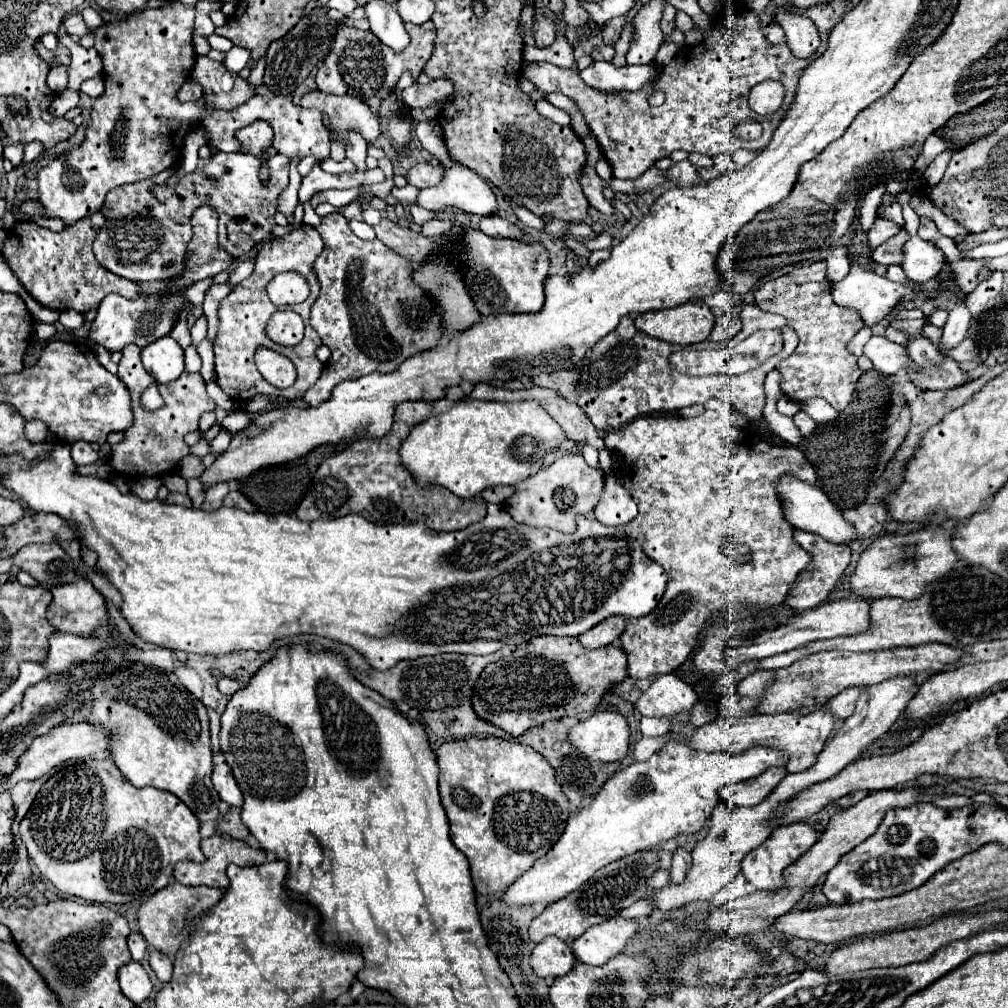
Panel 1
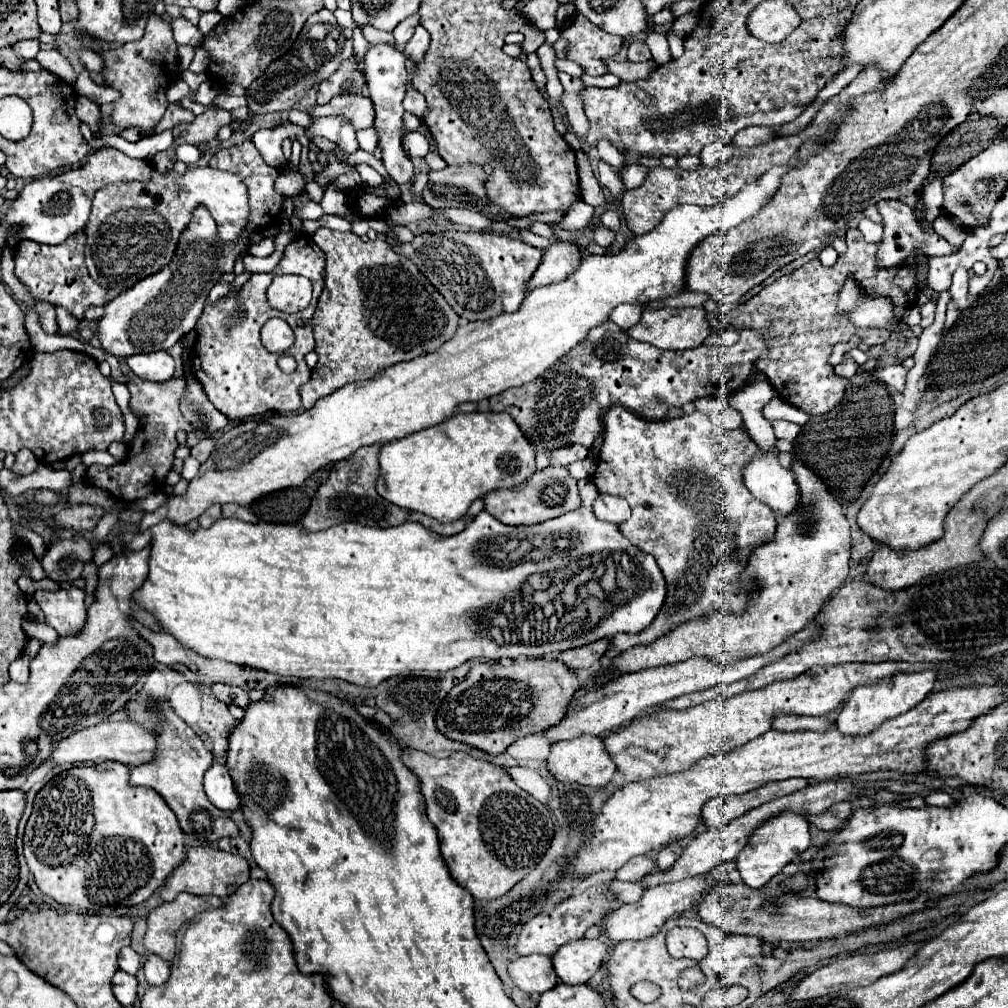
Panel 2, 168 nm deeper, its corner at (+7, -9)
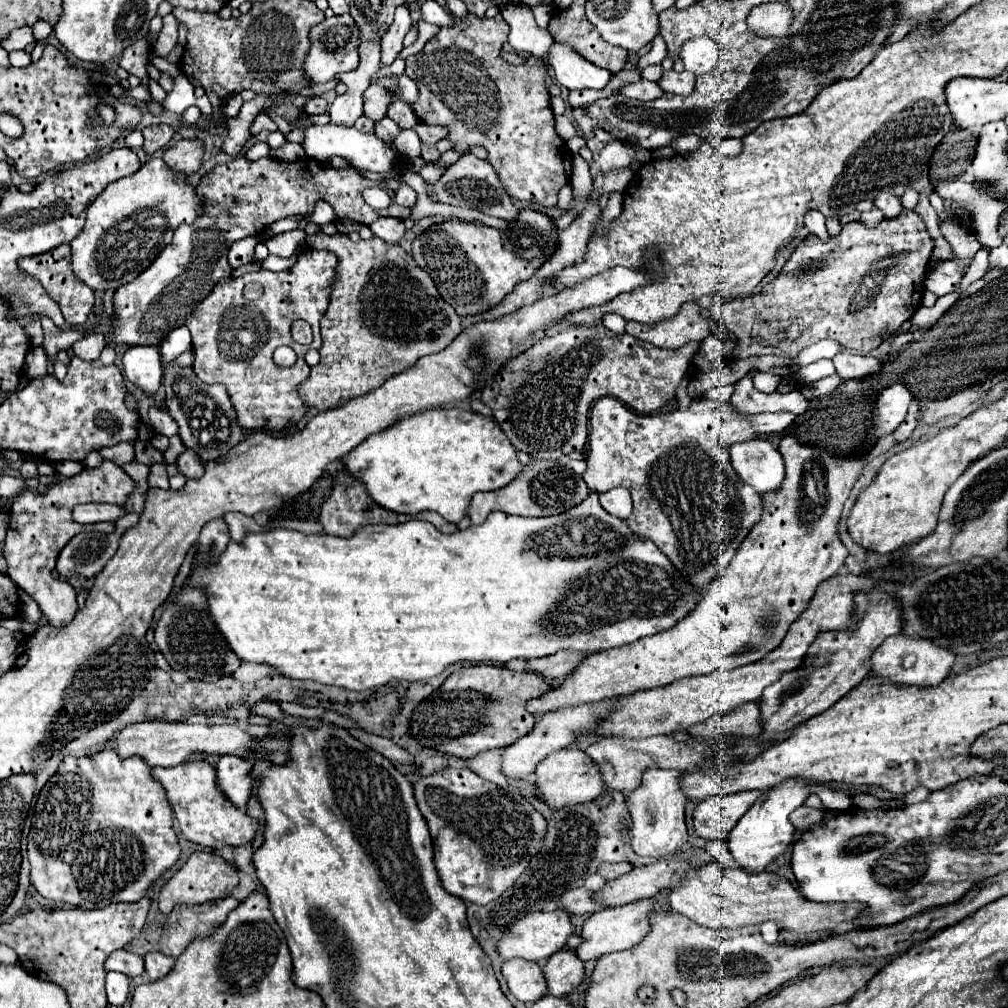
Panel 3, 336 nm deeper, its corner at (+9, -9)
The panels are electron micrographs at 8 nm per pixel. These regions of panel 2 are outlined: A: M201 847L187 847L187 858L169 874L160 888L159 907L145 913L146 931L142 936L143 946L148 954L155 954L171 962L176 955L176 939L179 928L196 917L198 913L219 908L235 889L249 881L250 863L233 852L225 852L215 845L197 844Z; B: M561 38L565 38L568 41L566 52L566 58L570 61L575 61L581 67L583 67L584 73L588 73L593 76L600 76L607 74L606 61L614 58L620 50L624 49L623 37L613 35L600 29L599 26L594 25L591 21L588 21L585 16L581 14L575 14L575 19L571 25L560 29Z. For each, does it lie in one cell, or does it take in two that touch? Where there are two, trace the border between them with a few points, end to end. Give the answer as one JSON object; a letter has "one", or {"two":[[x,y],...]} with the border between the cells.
{"A":{"two":[[225,900],[213,894],[200,895],[182,891],[170,900],[160,901]]},"B":"one"}

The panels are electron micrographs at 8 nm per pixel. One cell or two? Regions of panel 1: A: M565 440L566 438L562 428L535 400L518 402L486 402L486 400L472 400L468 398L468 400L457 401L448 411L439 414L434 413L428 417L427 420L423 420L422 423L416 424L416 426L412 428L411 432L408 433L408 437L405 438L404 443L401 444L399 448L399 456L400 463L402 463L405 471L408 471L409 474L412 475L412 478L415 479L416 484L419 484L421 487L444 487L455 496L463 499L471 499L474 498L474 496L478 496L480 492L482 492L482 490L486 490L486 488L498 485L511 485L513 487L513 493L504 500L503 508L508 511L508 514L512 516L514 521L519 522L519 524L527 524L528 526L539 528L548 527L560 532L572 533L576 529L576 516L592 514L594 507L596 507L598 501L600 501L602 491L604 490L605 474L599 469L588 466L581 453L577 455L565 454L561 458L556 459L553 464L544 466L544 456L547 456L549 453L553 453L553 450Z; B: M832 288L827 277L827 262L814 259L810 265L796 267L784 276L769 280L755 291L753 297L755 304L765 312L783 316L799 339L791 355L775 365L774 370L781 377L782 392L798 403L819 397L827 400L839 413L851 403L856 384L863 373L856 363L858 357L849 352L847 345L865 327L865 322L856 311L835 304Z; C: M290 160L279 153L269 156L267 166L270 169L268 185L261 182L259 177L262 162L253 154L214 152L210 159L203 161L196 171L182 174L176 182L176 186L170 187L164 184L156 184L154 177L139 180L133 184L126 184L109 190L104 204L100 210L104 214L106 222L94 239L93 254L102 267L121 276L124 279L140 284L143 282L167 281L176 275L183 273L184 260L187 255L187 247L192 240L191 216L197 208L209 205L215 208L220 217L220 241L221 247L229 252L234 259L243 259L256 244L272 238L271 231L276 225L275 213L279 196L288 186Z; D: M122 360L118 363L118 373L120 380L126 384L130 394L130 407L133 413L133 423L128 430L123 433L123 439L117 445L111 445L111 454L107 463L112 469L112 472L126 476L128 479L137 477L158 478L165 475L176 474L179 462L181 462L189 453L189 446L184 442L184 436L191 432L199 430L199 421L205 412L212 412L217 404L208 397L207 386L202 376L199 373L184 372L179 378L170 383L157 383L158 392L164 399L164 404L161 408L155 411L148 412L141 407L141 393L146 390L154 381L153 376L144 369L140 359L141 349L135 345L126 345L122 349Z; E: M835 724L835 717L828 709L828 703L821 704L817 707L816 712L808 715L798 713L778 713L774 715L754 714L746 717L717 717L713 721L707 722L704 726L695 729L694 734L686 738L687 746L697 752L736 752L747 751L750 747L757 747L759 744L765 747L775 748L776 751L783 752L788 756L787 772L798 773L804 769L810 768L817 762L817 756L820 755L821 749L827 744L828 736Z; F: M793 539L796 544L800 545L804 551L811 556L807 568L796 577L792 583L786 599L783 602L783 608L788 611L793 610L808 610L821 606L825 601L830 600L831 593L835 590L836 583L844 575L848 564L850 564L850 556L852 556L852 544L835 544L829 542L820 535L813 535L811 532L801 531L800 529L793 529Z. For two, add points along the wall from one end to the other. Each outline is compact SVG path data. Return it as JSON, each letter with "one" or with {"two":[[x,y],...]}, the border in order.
{"A":{"two":[[544,466],[528,477],[512,486]]},"B":"one","C":"one","D":"one","E":"one","F":"one"}

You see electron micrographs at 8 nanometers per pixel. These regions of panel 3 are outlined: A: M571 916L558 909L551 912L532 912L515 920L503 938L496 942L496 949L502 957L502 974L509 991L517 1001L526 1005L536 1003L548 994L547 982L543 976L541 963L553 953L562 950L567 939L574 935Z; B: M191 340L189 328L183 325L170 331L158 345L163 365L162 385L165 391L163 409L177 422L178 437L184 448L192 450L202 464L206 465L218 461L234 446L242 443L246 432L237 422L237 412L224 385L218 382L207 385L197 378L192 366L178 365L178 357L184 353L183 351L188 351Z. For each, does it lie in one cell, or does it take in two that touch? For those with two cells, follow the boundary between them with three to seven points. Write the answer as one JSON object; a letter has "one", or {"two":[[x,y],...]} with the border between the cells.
{"A":{"two":[[504,961],[519,957],[540,964]]},"B":"one"}

